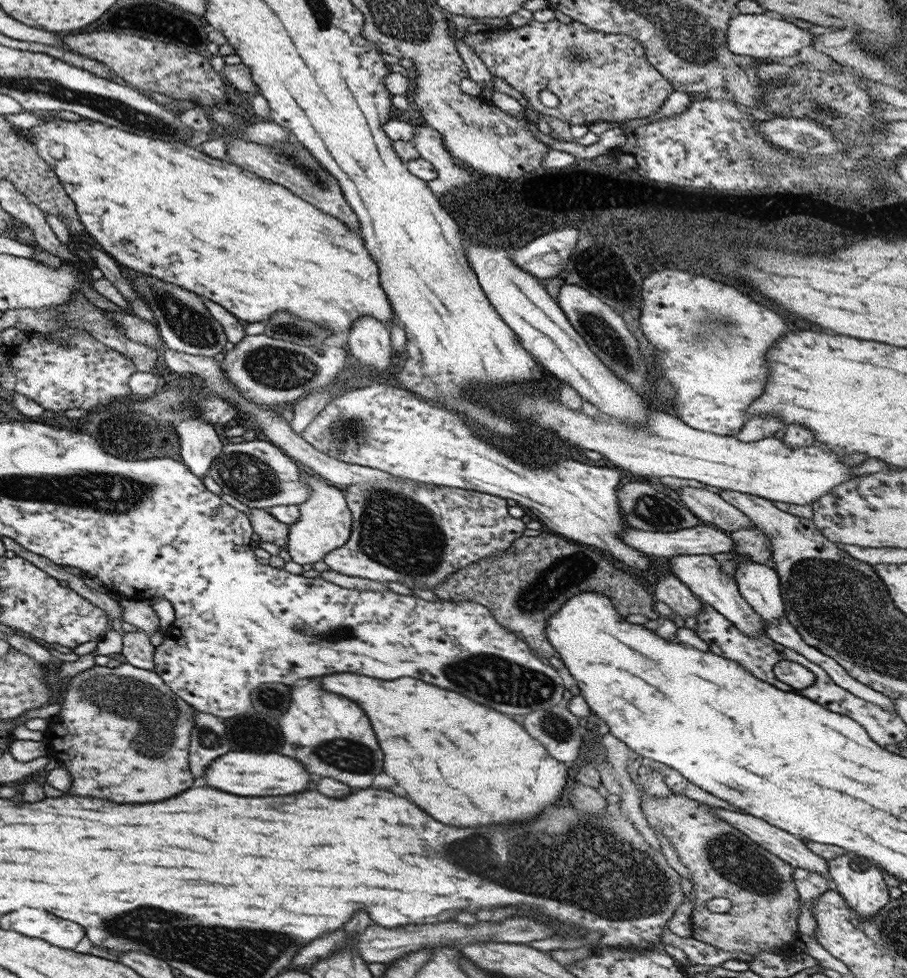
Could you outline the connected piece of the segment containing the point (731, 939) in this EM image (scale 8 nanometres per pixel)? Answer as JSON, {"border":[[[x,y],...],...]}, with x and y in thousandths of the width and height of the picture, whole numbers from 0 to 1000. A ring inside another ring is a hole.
{"border":[[[711,810],[707,827],[717,845],[723,847],[728,853],[732,853],[734,859],[739,859],[748,879],[763,894],[767,910],[767,923],[762,935],[765,960],[800,973],[827,974],[830,981],[840,972],[852,973],[853,968],[862,968],[862,966],[878,968],[877,962],[881,955],[882,918],[875,904],[874,885],[847,871],[798,837],[792,837],[792,833],[782,823],[761,817],[753,812],[739,810],[739,813],[734,815],[721,815]],[[794,917],[805,919],[808,922],[807,928],[798,935],[781,930],[778,922]]]}

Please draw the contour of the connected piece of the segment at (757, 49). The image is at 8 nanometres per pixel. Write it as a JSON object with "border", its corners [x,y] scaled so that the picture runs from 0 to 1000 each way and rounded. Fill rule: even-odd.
{"border":[[[814,14],[809,15],[799,32],[799,45],[805,53],[814,57],[831,58],[836,62],[846,59],[869,59],[880,55],[886,48],[893,47],[897,36],[872,22],[872,19],[860,18],[850,14]]]}

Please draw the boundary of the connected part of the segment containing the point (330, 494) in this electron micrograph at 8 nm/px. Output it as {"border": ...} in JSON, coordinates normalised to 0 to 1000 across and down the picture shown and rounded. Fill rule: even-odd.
{"border":[[[330,476],[332,493],[344,501],[342,508],[327,517],[331,531],[319,537],[318,566],[326,577],[346,577],[357,574],[357,569],[381,556],[388,542],[389,527],[380,510],[378,498],[368,497],[337,476]]]}

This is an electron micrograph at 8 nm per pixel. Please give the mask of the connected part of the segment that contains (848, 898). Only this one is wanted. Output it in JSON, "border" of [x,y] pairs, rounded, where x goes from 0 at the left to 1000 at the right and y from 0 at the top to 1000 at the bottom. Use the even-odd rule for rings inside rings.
{"border":[[[933,871],[920,879],[913,879],[913,892],[922,903],[922,912],[931,918],[933,924],[948,937],[948,939],[964,939],[981,920],[979,905],[972,897],[972,890],[964,881],[946,875],[939,871]]]}

